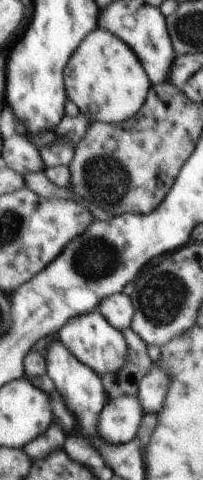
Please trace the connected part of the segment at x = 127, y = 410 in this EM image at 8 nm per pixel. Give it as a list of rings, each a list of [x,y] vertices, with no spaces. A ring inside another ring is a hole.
[[[120,396],[105,403],[98,414],[99,437],[111,444],[125,444],[137,437],[145,416],[137,396]]]

